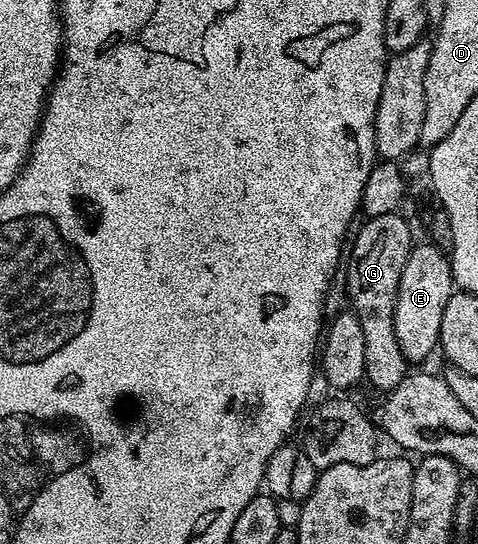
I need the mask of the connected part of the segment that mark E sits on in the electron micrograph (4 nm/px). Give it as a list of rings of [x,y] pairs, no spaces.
[[[431,243],[413,244],[406,267],[402,267],[402,279],[398,283],[398,295],[394,303],[394,335],[398,335],[398,347],[402,347],[402,355],[410,363],[424,361],[432,352],[437,352],[442,311],[446,311],[446,303],[452,298],[453,292],[449,254]]]

